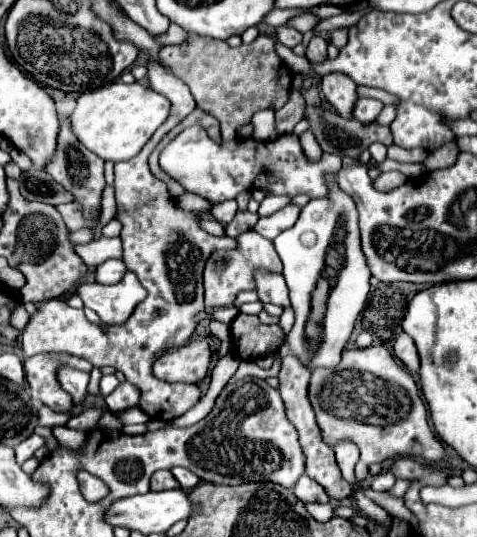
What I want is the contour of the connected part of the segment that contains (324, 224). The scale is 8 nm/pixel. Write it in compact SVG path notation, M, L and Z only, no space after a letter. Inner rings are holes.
M328 175L328 187L330 187L328 197L312 199L306 207L302 207L302 213L296 225L286 229L274 239L274 247L284 265L284 277L290 289L290 303L296 313L296 323L286 339L288 351L310 371L318 367L334 369L340 363L342 351L352 335L354 323L360 311L364 309L366 297L370 293L368 265L360 249L356 205L350 195L344 195L344 191L340 191L340 185L336 183L336 175ZM318 279L326 279L330 285L330 291L326 301L326 313L322 319L324 333L318 349L314 351L308 347L308 337L304 327L310 317L312 291L316 289Z

